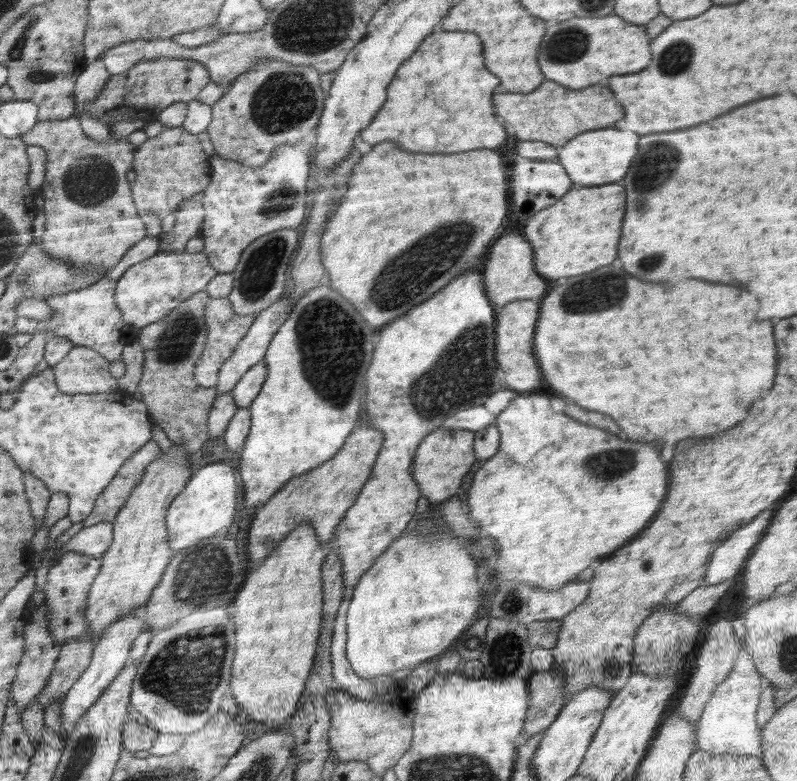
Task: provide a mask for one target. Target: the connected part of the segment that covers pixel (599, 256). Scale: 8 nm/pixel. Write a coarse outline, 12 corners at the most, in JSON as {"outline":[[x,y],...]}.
{"outline":[[573,186],[526,221],[536,270],[610,264],[624,186]]}

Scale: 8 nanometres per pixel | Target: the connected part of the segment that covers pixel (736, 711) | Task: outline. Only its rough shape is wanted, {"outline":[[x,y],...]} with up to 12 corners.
{"outline":[[731,671],[706,703],[696,750],[761,758],[765,681]]}

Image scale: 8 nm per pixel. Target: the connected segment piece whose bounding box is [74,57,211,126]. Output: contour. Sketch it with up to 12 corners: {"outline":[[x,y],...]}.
{"outline":[[160,57],[108,78],[89,107],[107,126],[156,121],[210,81],[197,60]]}

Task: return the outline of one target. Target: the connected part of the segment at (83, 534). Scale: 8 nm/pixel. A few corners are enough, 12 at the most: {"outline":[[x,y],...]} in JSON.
{"outline":[[114,523],[83,527],[62,551],[102,558],[114,541]]}

